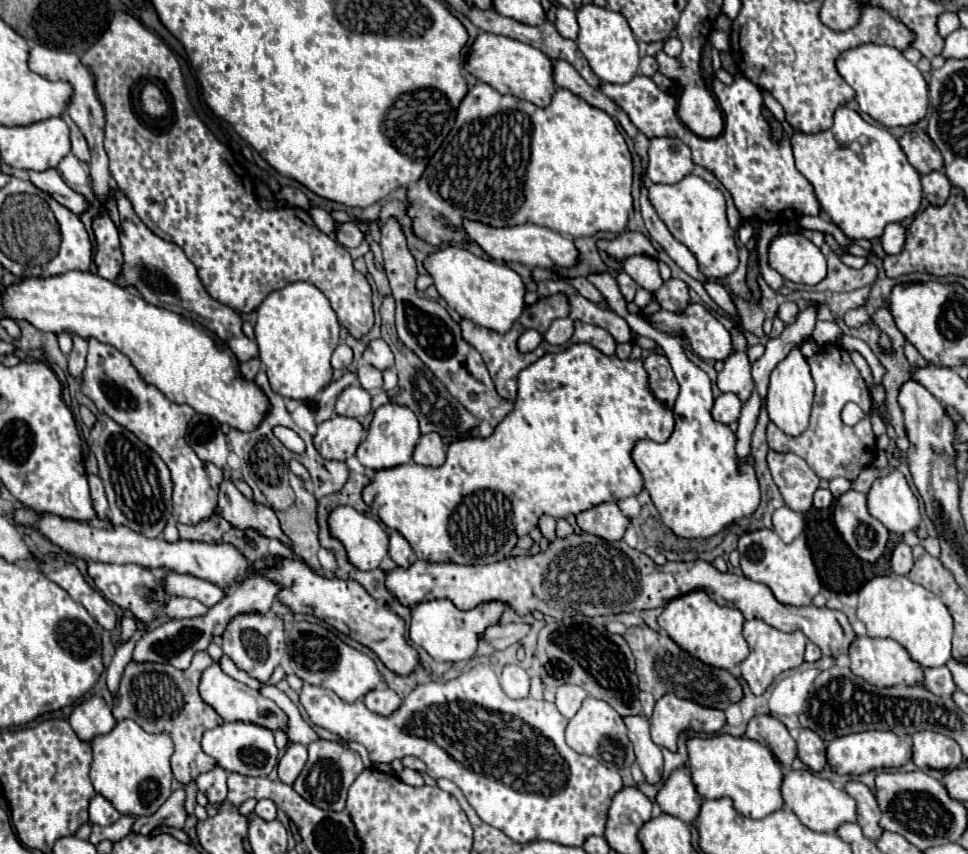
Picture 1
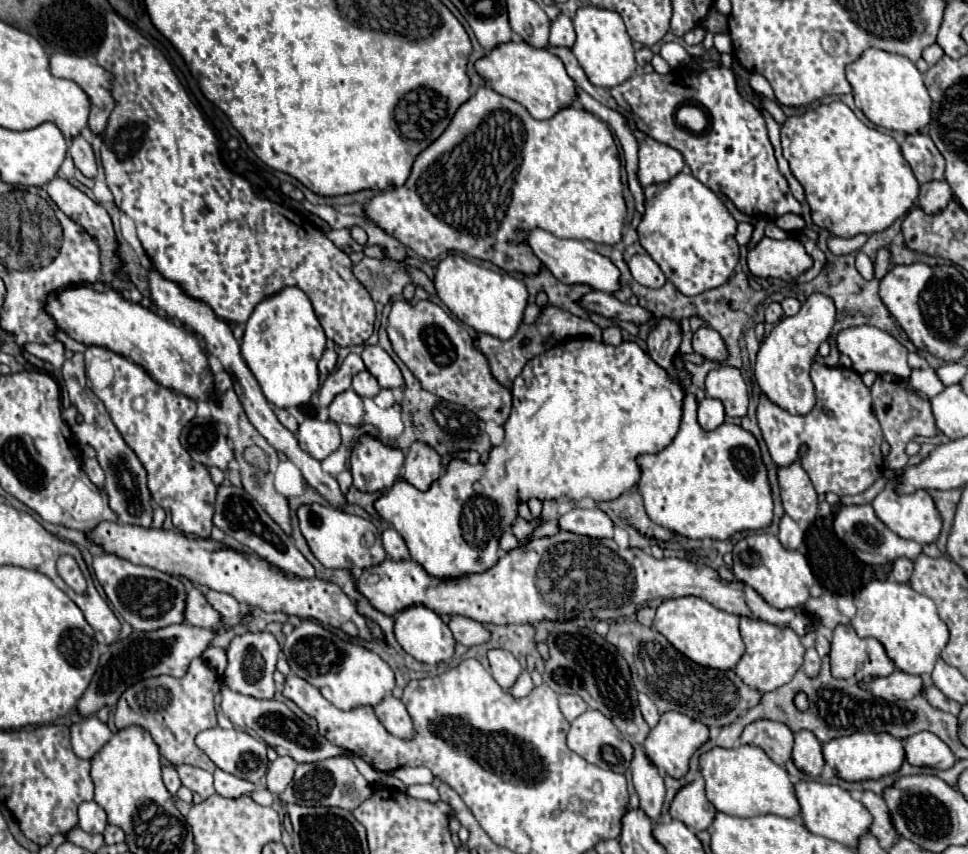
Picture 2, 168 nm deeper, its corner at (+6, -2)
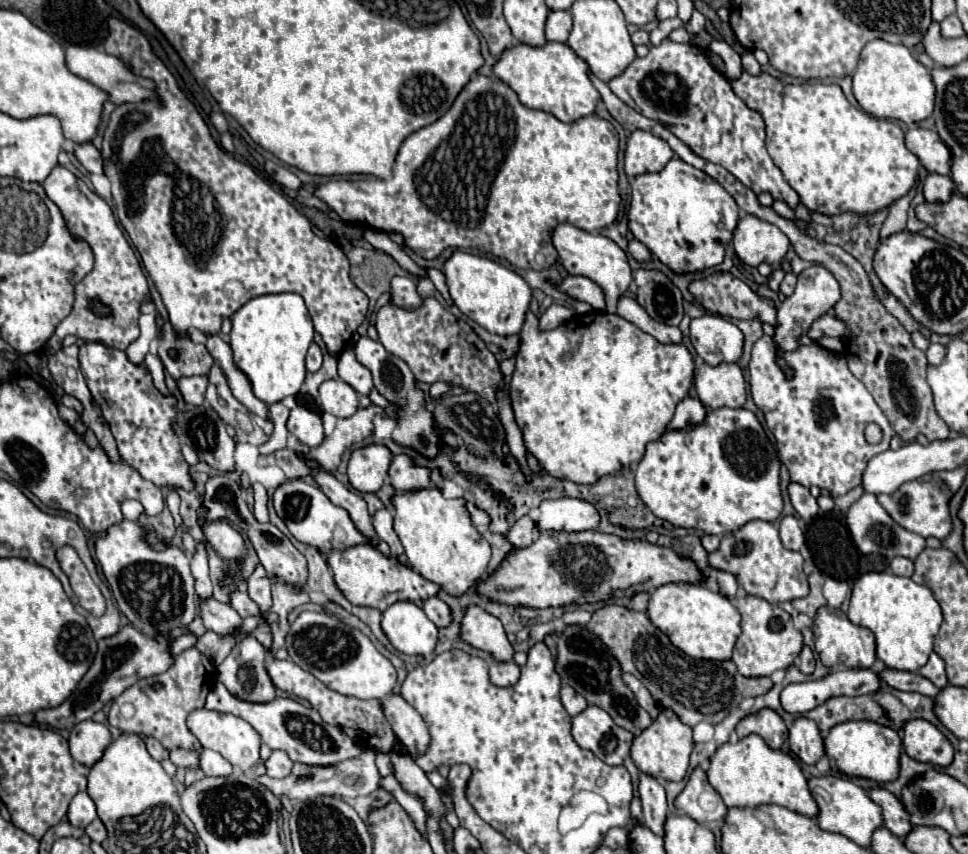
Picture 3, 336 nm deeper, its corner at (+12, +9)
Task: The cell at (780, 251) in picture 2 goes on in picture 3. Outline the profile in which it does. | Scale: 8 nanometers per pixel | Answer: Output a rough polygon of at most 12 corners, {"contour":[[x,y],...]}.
{"contour":[[740,218],[732,246],[744,264],[782,262],[790,240],[774,224]]}

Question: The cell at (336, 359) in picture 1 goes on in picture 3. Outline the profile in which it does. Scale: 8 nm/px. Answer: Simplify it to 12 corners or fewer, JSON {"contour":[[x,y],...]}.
{"contour":[[312,344],[306,354],[306,370],[318,372],[322,350]]}

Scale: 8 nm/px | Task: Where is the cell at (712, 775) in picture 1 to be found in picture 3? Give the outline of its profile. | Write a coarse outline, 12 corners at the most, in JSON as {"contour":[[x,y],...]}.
{"contour":[[750,734],[708,780],[728,808],[778,804],[816,818],[800,764]]}

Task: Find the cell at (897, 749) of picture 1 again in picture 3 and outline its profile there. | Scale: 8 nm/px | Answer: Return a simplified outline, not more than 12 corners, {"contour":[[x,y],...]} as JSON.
{"contour":[[872,720],[842,722],[824,738],[830,768],[898,778],[902,740]]}

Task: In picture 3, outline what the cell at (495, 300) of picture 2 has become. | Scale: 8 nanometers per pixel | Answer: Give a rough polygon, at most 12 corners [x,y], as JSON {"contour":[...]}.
{"contour":[[456,250],[442,272],[454,304],[498,336],[522,330],[532,288]]}

